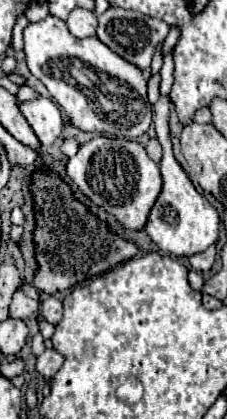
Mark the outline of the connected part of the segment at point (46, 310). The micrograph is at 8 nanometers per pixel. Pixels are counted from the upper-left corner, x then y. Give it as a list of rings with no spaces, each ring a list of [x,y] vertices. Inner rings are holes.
[[[48,297],[48,299],[40,301],[40,303],[42,303],[42,307],[40,307],[42,317],[44,317],[48,323],[58,325],[60,319],[62,319],[62,301],[56,299],[56,297]]]

